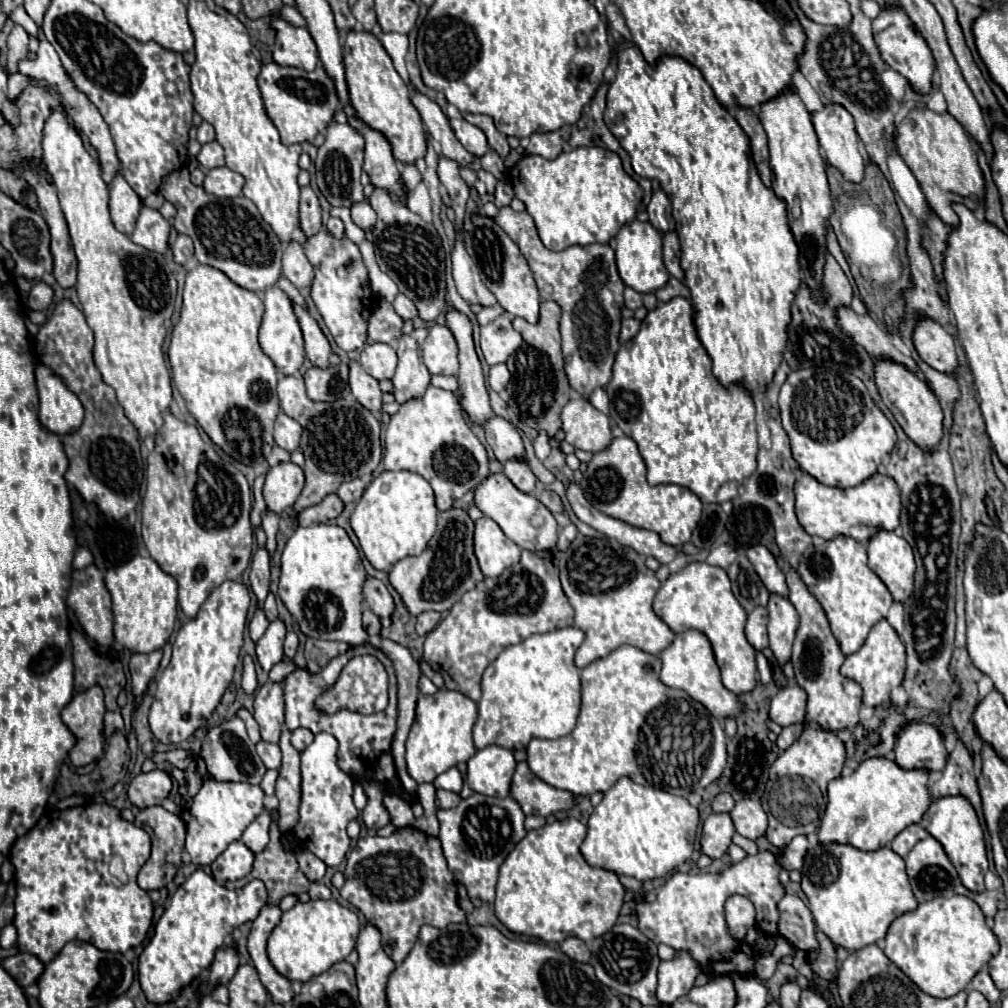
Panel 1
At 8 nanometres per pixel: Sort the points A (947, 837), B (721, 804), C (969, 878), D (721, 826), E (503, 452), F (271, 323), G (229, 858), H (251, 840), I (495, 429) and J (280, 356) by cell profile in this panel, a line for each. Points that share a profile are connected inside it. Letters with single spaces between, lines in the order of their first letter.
A C
B
D
E I
F J
G
H

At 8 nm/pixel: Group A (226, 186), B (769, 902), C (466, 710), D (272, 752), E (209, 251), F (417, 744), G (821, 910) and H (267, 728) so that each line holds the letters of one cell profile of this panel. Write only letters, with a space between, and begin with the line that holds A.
A
B
C F
D
E
G
H

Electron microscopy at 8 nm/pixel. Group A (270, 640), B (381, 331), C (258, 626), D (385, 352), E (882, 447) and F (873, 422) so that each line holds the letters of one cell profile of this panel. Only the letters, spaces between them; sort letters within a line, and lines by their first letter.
A
B
C
D
E F

